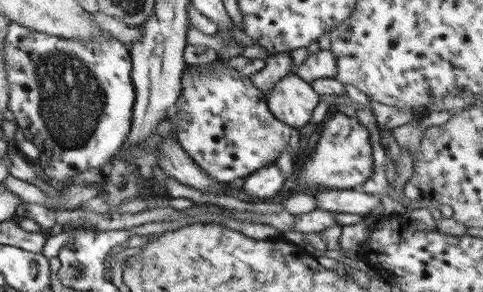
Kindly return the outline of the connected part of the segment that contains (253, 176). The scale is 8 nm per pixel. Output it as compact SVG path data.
M268 165L243 177L241 190L254 198L266 198L276 194L284 180L282 171L276 165Z

